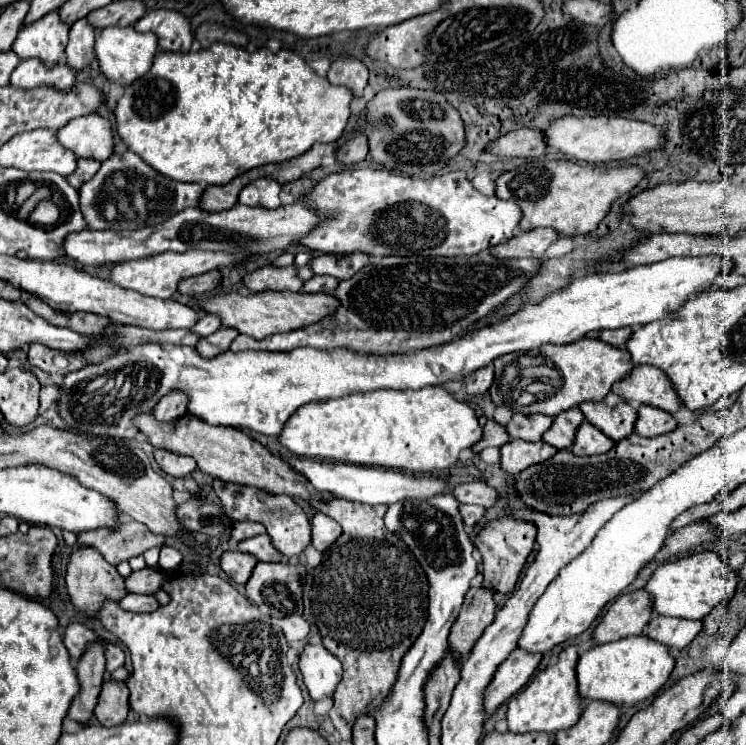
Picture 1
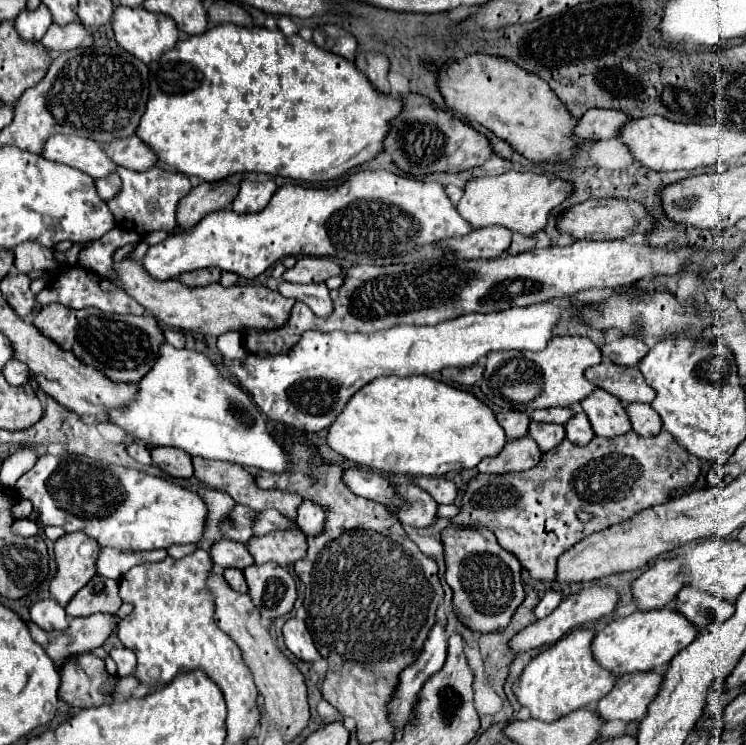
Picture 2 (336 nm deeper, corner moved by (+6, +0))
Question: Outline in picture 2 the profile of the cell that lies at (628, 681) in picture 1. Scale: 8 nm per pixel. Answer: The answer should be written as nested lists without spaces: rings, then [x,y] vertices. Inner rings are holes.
[[[664,607],[658,611],[636,611],[620,621],[608,623],[600,633],[596,633],[592,639],[592,655],[600,667],[616,677],[626,673],[642,673],[652,671],[654,667],[664,669],[678,651],[694,641],[694,637],[696,627],[672,609]]]

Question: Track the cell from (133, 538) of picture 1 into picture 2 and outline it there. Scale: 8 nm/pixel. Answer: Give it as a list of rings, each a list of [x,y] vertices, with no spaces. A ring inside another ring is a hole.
[[[66,533],[54,543],[58,573],[50,583],[52,597],[66,607],[70,599],[96,575],[100,545],[84,533]]]

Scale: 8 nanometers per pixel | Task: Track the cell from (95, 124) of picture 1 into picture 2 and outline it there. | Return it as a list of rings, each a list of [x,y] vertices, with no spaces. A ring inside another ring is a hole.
[[[136,135],[106,143],[104,149],[116,165],[122,165],[132,171],[146,171],[158,163],[158,157]]]

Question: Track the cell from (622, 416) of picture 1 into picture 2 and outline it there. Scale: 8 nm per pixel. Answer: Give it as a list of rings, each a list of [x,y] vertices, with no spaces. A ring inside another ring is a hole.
[[[596,389],[580,405],[586,411],[590,425],[598,437],[618,437],[632,429],[628,413],[620,399],[604,389]]]

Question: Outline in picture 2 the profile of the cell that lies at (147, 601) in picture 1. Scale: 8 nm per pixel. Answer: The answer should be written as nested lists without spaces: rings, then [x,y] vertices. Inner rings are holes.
[[[88,615],[88,617],[76,617],[64,631],[42,631],[40,627],[34,627],[34,623],[28,623],[32,639],[44,647],[48,657],[56,663],[64,663],[66,659],[88,653],[96,647],[100,647],[116,629],[120,623],[118,615]]]

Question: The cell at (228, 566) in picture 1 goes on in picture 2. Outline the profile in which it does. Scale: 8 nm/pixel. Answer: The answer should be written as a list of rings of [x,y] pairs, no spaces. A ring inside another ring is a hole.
[[[224,569],[224,579],[240,593],[248,593],[248,587],[246,587],[246,579],[244,579],[244,573],[240,569]]]

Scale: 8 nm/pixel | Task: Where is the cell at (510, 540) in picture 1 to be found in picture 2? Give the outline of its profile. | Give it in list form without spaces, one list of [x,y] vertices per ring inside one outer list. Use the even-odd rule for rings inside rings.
[[[448,525],[442,531],[446,551],[446,583],[454,591],[454,611],[472,631],[492,633],[510,623],[516,607],[524,601],[520,561],[498,545],[496,535],[486,527]]]

